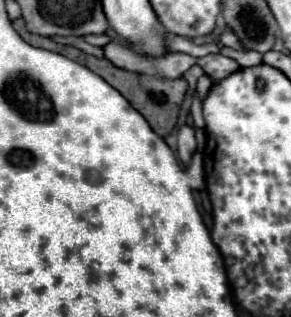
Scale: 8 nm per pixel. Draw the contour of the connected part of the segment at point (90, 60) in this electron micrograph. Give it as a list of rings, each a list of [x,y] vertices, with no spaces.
[[[16,26],[16,30],[20,32],[20,36],[22,36],[28,44],[32,44],[32,46],[36,46],[36,48],[54,50],[54,52],[58,52],[58,54],[64,54],[66,58],[72,58],[72,60],[76,60],[78,64],[88,66],[94,74],[102,76],[110,86],[114,86],[114,88],[148,120],[148,124],[152,126],[152,130],[154,130],[158,136],[164,138],[164,136],[174,128],[176,118],[178,118],[178,108],[180,108],[180,104],[182,104],[182,100],[184,100],[184,94],[186,94],[186,88],[188,88],[188,84],[186,84],[184,78],[168,80],[168,78],[144,76],[144,74],[128,72],[128,70],[122,70],[122,68],[118,70],[118,66],[114,66],[108,58],[96,58],[96,56],[90,56],[90,54],[86,54],[86,52],[82,52],[82,50],[78,50],[78,48],[56,44],[56,42],[50,40],[50,38],[44,38],[44,36],[36,36],[36,34],[26,32],[22,26]]]

